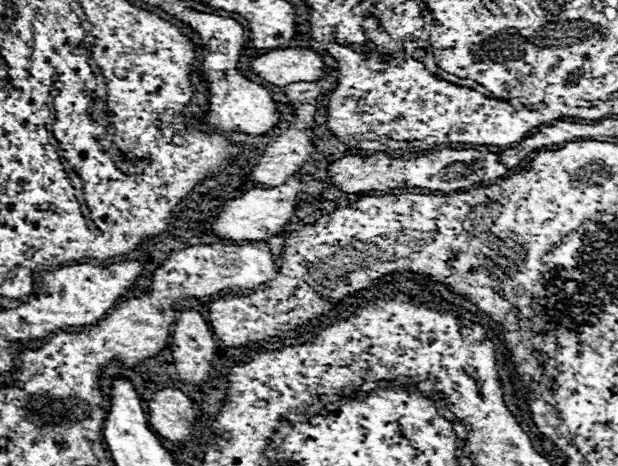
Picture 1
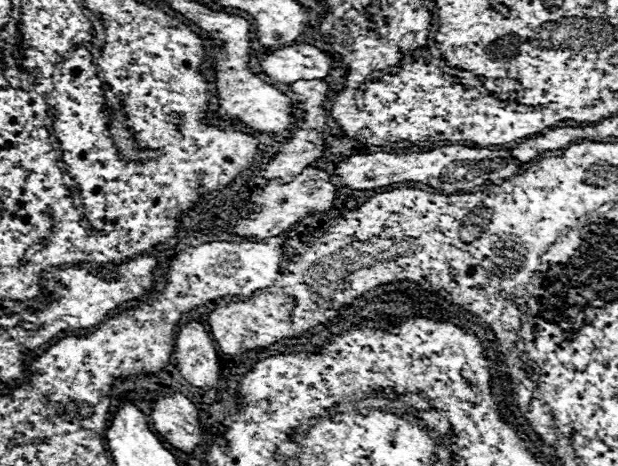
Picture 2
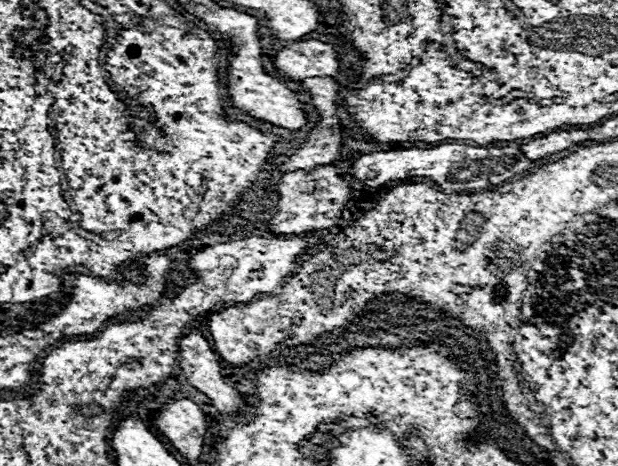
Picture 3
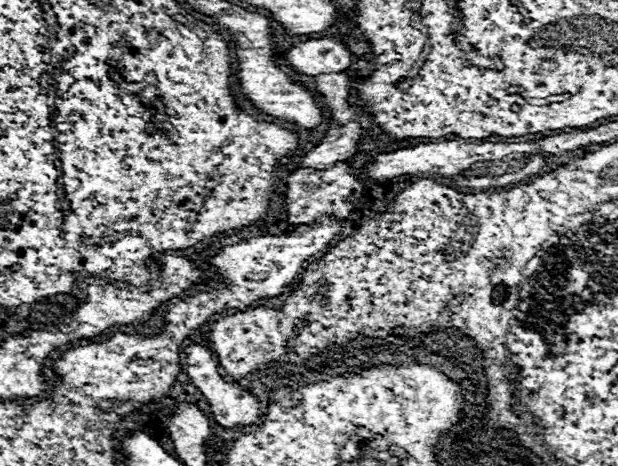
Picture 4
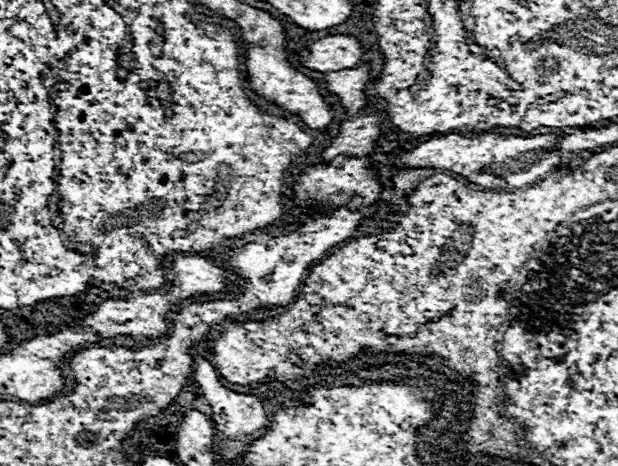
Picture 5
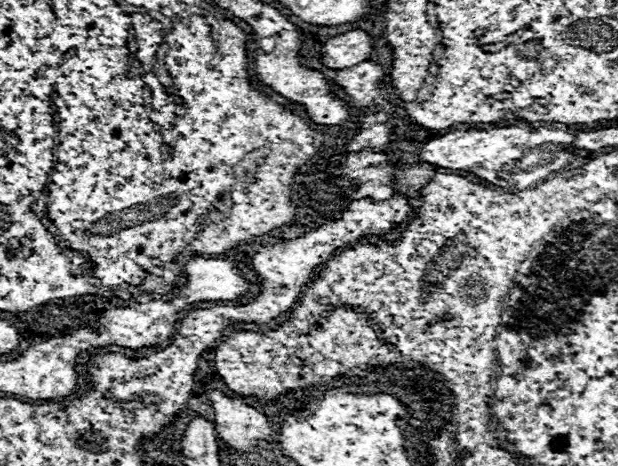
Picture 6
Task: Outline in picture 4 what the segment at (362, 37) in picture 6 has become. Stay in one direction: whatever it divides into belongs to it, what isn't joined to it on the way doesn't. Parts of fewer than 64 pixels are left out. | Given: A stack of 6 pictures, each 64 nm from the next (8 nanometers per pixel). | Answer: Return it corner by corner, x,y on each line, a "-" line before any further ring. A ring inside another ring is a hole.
318,38
298,44
286,52
286,60
296,72
318,76
342,72
352,64
352,52
342,40
336,38

